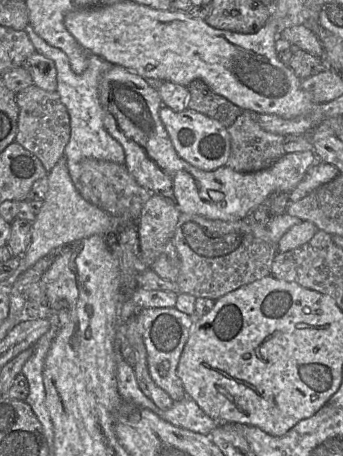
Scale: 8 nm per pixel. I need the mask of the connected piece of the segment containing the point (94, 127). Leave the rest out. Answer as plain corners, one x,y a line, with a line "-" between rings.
28,24
24,29
29,36
36,52
51,59
56,67
57,93
61,102
66,107
70,117
70,138
64,149
64,156
72,183
75,188
79,185
80,163
87,158
125,164
123,147
105,129
102,120
102,108
99,100
99,83
103,74
113,64
100,56
88,53
89,64
82,74
75,74
67,55
60,49
50,46
40,38

